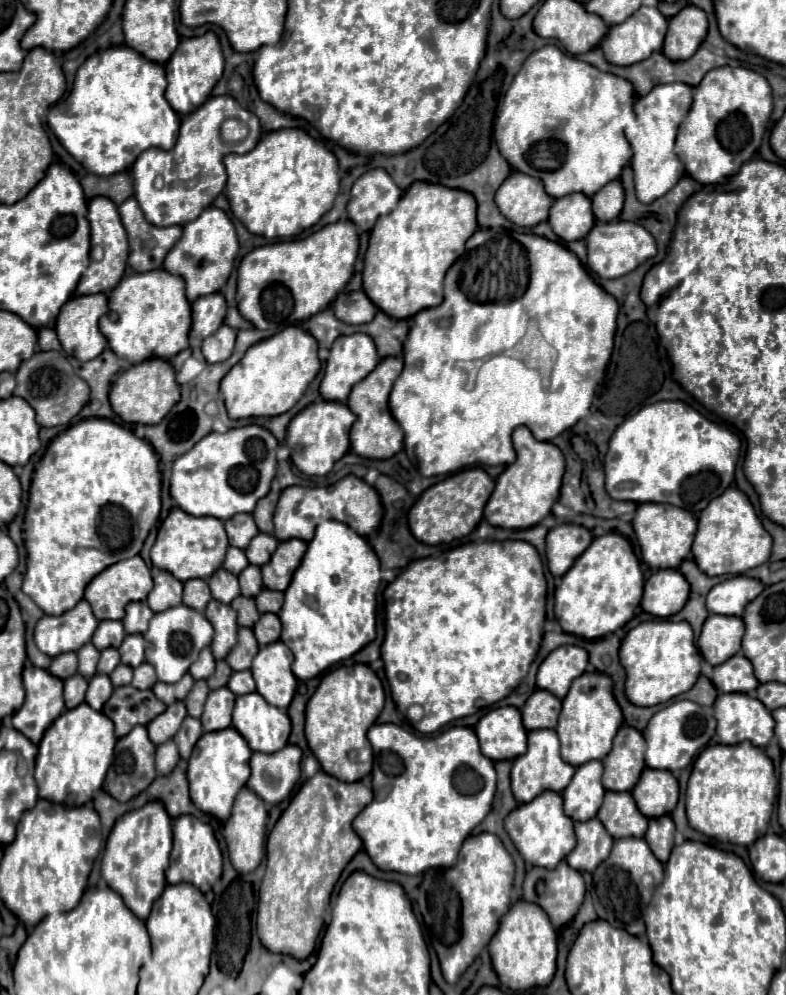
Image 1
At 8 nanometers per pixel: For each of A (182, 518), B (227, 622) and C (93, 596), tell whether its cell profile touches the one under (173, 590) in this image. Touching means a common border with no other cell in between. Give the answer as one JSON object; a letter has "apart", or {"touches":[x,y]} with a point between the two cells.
{"A":{"touches":[170,573]},"B":"apart","C":{"touches":[152,586]}}

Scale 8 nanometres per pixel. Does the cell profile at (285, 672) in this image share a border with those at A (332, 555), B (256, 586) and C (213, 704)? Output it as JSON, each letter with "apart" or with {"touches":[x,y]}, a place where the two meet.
{"A":{"touches":[293,658]},"B":"apart","C":"apart"}

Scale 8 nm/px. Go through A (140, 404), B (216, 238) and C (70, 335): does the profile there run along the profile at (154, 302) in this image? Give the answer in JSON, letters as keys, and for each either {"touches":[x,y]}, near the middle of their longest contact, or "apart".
{"A":{"touches":[150,358]},"B":{"touches":[181,280]},"C":{"touches":[98,322]}}

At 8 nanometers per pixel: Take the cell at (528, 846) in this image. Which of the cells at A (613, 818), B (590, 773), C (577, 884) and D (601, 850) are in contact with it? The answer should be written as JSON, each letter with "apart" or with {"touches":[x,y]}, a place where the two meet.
{"A":"apart","B":{"touches":[564,809]},"C":{"touches":[545,867]},"D":{"touches":[575,843]}}

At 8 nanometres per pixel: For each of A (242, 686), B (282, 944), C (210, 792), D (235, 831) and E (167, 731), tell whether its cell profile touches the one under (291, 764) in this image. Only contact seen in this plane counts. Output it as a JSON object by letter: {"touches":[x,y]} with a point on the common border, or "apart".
{"A":"apart","B":{"touches":[296,788]},"C":{"touches":[249,769]},"D":{"touches":[257,796]},"E":"apart"}

